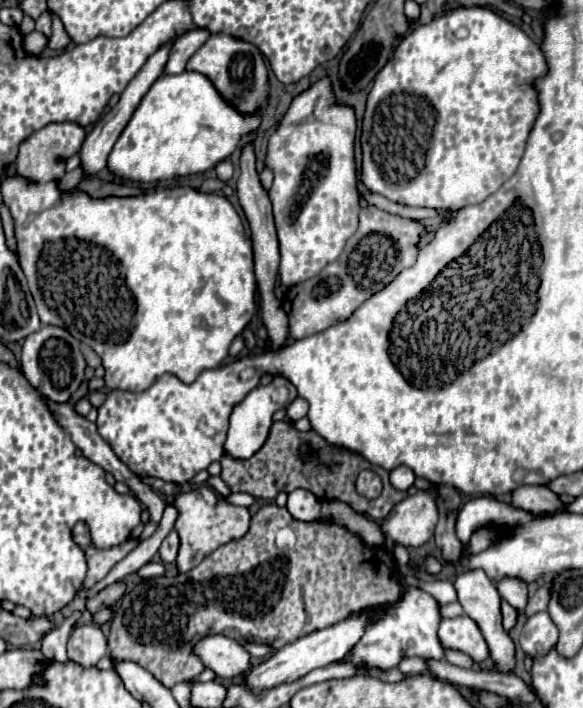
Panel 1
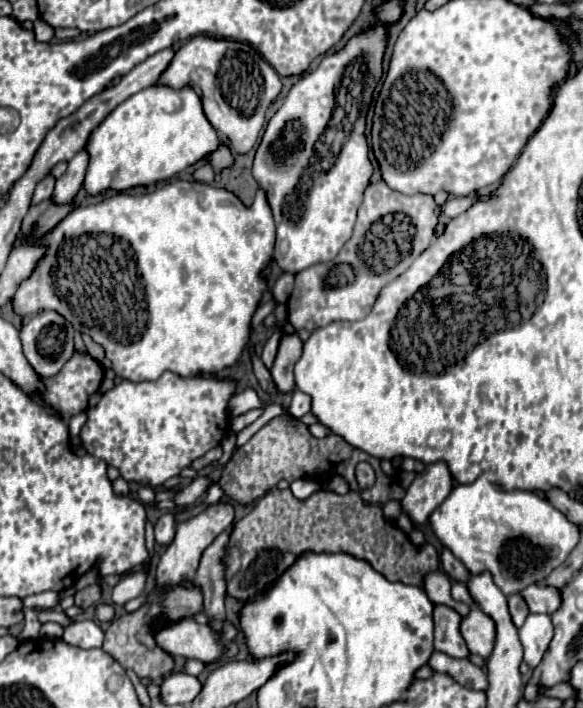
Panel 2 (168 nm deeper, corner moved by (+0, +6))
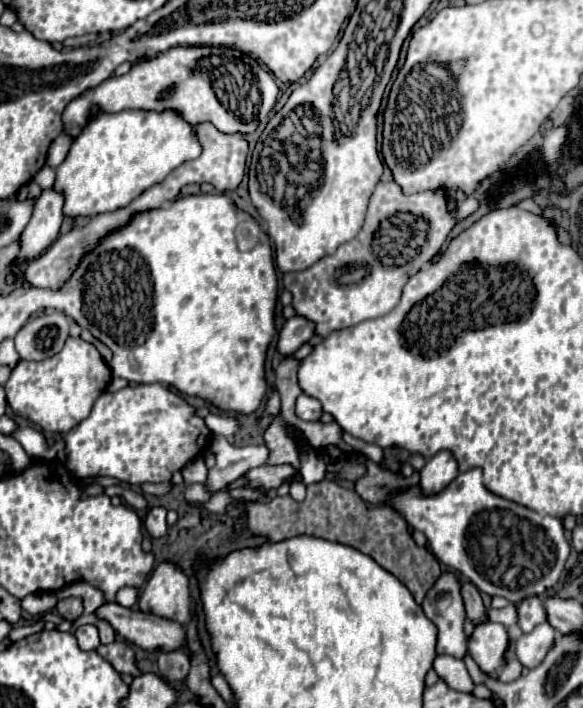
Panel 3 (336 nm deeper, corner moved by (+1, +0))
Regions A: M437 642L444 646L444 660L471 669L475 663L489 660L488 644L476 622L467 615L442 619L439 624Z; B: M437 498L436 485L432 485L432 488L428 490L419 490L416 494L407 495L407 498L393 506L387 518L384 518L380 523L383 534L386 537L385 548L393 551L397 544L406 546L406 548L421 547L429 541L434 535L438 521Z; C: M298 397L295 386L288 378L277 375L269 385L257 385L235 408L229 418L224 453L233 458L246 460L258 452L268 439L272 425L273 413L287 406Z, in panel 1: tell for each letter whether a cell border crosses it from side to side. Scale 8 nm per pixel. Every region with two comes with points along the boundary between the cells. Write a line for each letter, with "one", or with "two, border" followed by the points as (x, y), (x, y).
A: two, border (444, 648), (448, 647), (464, 651), (474, 661)
B: one
C: one

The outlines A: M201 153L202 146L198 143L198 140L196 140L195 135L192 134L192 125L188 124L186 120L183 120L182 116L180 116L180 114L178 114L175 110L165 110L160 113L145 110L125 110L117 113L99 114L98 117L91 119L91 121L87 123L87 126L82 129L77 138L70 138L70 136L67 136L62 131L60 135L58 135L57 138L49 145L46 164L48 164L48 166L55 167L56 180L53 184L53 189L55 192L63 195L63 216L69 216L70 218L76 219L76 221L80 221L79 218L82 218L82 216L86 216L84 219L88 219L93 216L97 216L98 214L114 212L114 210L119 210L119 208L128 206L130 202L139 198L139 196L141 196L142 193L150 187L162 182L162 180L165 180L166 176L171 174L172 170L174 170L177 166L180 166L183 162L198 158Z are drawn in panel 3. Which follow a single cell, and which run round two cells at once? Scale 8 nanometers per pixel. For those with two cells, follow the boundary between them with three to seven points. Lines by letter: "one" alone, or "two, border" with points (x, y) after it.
A: two, border (73, 139), (67, 153), (55, 167)

